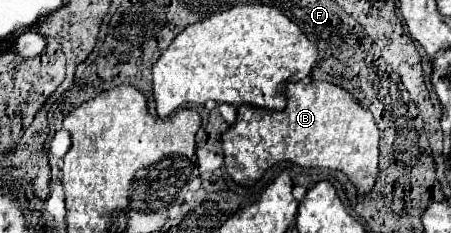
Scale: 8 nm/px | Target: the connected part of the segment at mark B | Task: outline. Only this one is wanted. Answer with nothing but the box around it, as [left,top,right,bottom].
[222,82,378,192]

